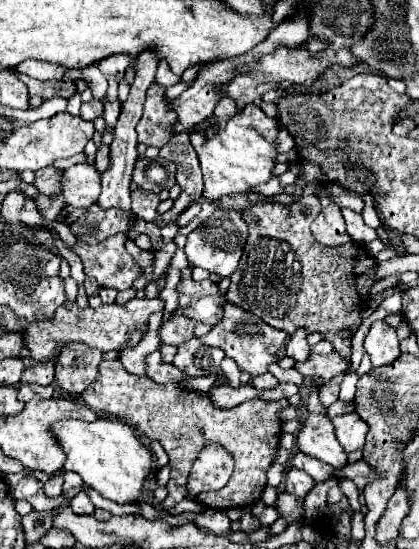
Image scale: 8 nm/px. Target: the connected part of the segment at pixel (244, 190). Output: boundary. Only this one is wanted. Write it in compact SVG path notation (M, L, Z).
M246 110L238 112L212 140L206 140L202 134L190 136L192 146L198 152L202 174L204 174L204 198L220 202L224 196L248 194L250 188L260 186L274 178L274 166L278 156L276 140L266 140L252 126L252 116Z

